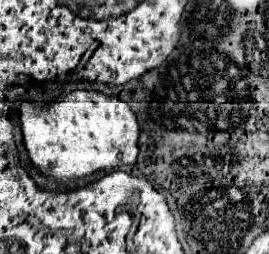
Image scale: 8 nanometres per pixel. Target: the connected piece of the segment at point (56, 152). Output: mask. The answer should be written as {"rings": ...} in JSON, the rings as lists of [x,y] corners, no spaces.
{"rings":[[[72,91],[44,107],[26,105],[20,109],[20,125],[34,167],[42,175],[50,169],[58,183],[78,181],[104,169],[134,165],[138,157],[140,129],[136,115],[124,101],[96,91]]]}

